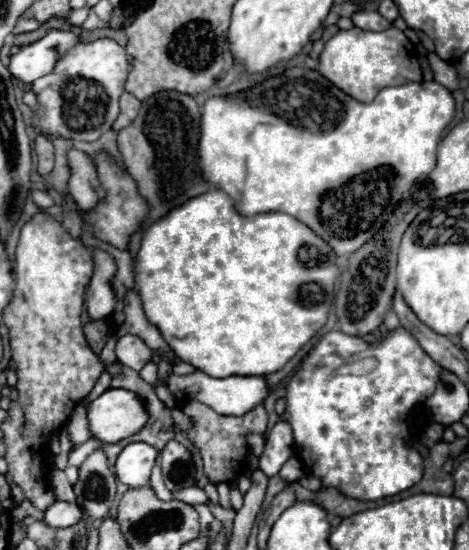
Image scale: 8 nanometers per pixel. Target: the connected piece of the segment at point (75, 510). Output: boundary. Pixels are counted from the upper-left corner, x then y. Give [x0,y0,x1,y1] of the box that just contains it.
[43,500,83,528]

